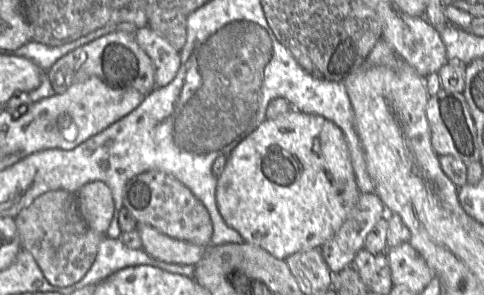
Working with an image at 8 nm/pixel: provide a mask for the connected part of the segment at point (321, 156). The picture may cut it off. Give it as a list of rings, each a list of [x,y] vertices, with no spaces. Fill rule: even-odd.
[[[291,109],[277,119],[266,119],[231,151],[217,179],[216,203],[226,225],[237,231],[244,242],[285,260],[297,252],[320,248],[331,239],[360,194],[346,139],[339,127],[320,115]]]

